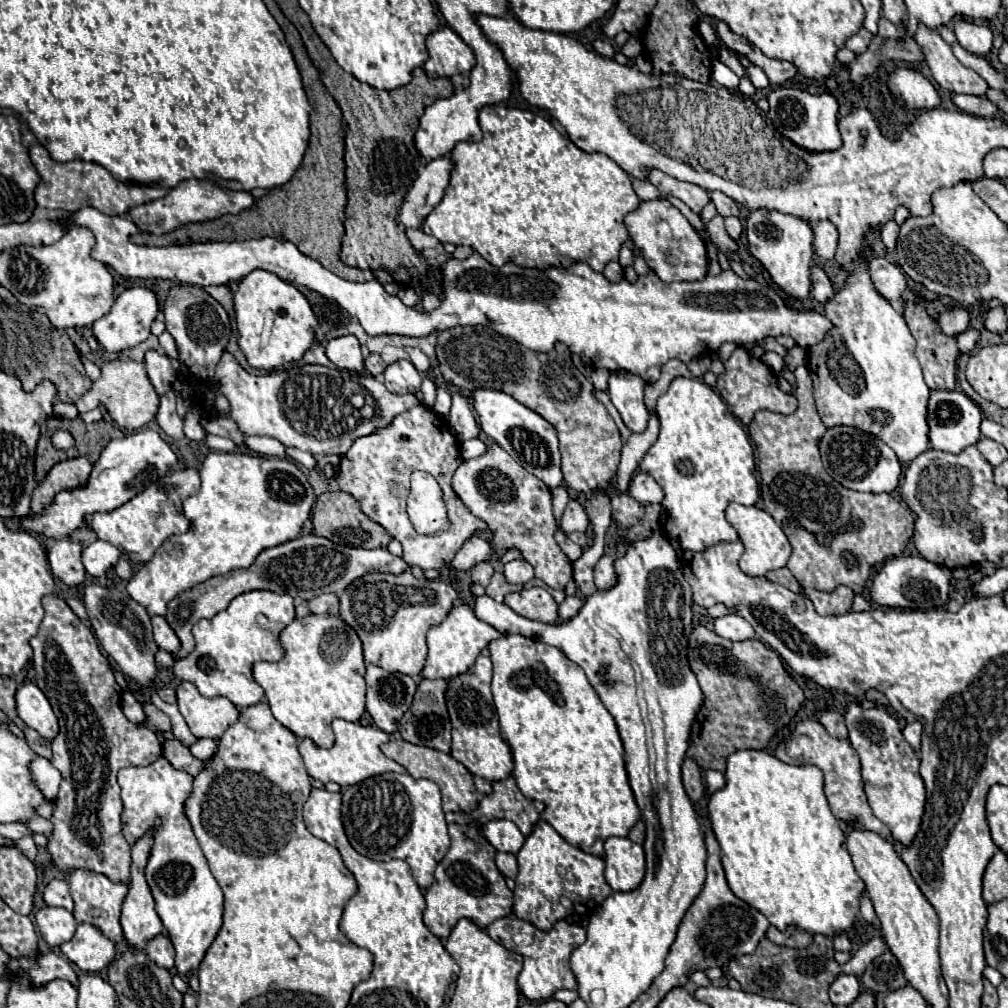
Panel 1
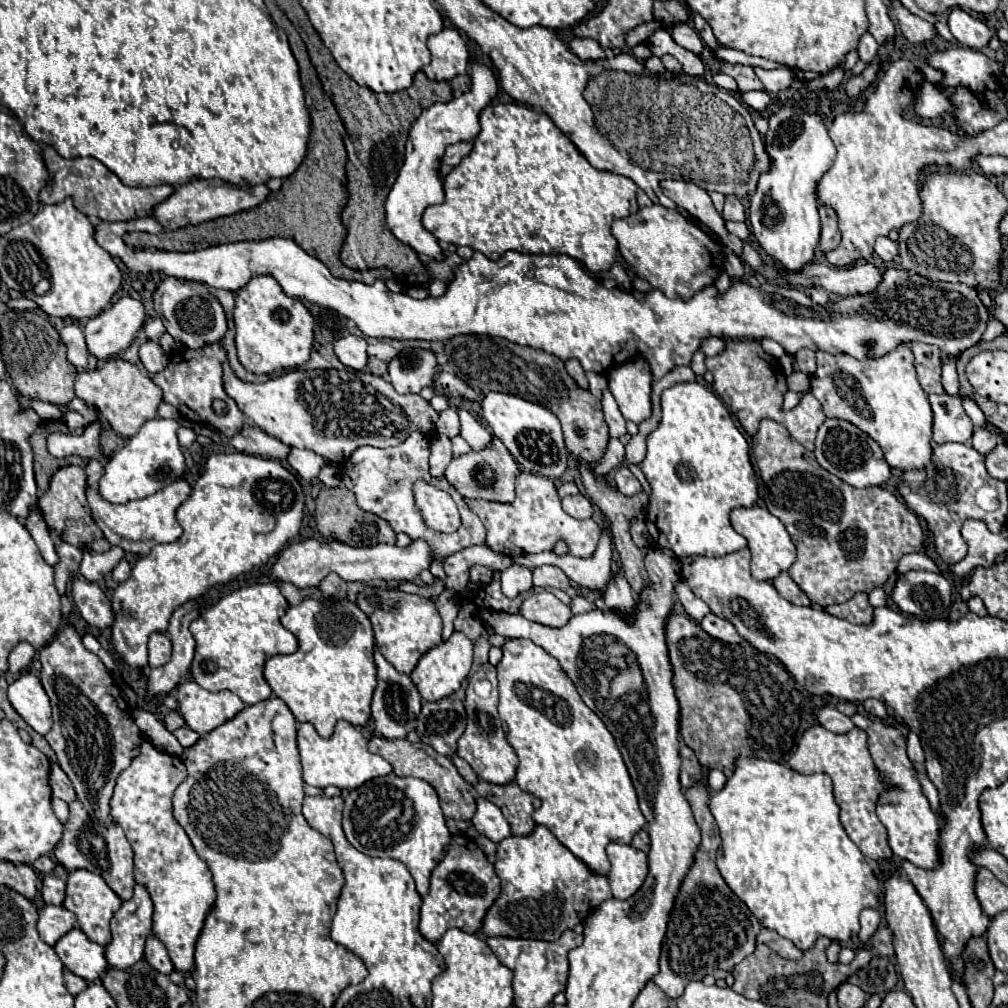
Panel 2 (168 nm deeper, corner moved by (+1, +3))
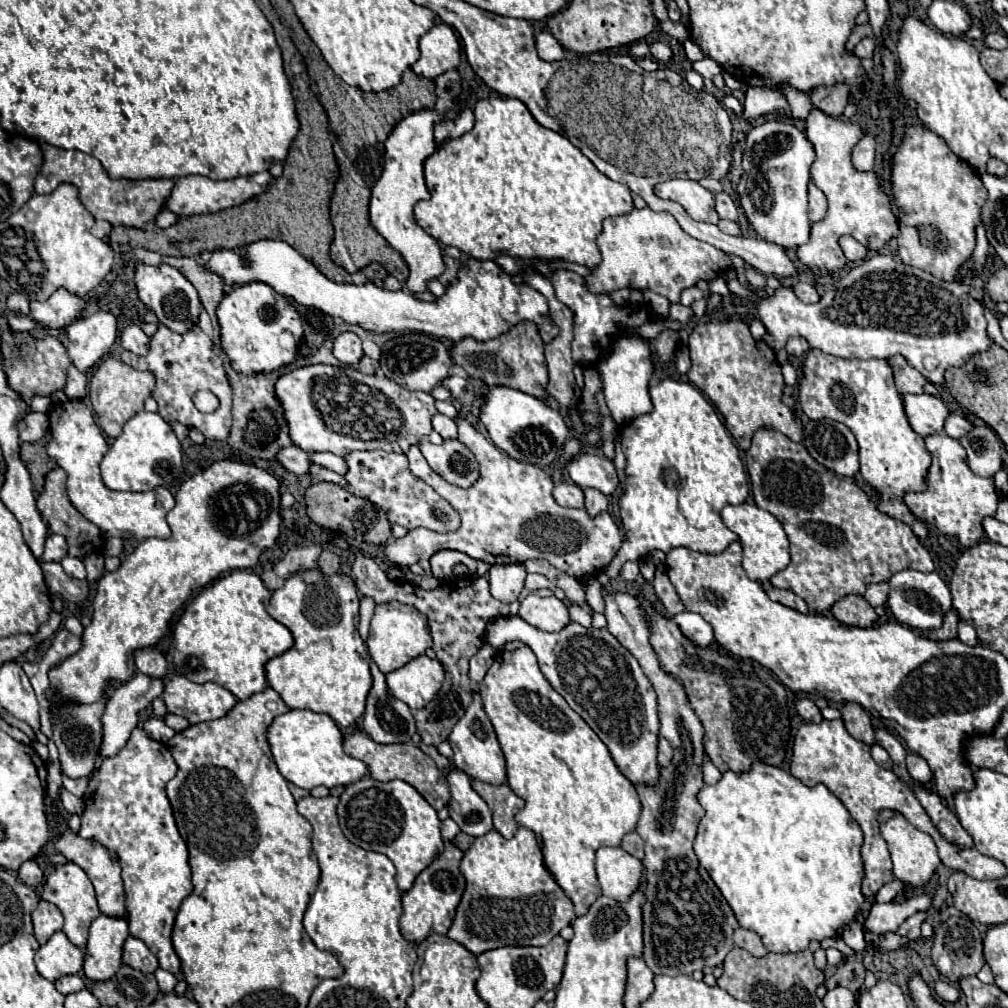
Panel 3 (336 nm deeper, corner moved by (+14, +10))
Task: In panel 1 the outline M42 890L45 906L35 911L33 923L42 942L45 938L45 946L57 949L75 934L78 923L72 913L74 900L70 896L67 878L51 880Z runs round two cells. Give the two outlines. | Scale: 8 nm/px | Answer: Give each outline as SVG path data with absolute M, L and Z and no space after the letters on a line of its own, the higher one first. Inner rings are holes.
M67 878L63 880L51 880L45 887L43 886L42 890L45 905L65 908L65 910L71 913L74 911L74 900L70 896Z
M45 905L35 911L34 915L33 923L42 942L45 938L47 948L57 949L61 944L73 938L78 923L75 921L73 913L65 908Z

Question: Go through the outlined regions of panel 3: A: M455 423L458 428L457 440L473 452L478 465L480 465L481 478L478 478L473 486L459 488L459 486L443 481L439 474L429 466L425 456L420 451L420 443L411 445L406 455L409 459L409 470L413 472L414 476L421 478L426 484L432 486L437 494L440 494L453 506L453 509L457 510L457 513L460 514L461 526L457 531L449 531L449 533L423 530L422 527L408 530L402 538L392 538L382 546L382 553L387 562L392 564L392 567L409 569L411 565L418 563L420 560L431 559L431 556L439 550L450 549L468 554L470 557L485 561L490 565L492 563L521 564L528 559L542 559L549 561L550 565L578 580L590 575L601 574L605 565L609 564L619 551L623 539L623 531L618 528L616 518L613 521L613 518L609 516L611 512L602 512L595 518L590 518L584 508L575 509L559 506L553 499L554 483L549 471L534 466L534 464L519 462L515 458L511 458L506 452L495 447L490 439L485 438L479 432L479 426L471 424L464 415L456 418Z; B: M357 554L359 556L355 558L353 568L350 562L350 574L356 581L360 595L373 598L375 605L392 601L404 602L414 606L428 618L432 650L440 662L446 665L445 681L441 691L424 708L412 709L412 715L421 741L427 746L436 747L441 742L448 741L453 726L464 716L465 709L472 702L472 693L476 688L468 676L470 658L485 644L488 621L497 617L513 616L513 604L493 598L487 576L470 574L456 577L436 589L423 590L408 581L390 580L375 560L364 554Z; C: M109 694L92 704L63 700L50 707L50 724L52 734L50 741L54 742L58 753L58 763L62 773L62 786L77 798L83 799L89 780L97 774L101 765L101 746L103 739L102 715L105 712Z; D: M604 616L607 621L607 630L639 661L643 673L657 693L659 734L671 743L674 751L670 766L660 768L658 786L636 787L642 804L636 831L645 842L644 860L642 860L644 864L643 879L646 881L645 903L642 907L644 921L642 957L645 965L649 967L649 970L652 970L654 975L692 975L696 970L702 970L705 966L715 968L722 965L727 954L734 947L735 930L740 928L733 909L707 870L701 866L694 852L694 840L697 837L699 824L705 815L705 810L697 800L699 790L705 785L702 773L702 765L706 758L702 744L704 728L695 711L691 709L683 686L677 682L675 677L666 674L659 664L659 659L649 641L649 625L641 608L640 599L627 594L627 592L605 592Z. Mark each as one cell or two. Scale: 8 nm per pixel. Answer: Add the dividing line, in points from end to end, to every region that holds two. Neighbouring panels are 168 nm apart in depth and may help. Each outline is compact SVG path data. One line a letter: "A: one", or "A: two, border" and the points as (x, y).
A: one
B: one
C: two, border (100, 761), (86, 777), (70, 778), (64, 773), (62, 774)
D: one

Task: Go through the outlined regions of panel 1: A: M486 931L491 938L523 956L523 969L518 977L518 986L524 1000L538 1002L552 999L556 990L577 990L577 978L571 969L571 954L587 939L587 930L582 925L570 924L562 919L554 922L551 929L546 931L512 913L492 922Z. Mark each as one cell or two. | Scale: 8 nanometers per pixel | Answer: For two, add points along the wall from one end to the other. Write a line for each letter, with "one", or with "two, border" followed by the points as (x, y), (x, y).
A: one

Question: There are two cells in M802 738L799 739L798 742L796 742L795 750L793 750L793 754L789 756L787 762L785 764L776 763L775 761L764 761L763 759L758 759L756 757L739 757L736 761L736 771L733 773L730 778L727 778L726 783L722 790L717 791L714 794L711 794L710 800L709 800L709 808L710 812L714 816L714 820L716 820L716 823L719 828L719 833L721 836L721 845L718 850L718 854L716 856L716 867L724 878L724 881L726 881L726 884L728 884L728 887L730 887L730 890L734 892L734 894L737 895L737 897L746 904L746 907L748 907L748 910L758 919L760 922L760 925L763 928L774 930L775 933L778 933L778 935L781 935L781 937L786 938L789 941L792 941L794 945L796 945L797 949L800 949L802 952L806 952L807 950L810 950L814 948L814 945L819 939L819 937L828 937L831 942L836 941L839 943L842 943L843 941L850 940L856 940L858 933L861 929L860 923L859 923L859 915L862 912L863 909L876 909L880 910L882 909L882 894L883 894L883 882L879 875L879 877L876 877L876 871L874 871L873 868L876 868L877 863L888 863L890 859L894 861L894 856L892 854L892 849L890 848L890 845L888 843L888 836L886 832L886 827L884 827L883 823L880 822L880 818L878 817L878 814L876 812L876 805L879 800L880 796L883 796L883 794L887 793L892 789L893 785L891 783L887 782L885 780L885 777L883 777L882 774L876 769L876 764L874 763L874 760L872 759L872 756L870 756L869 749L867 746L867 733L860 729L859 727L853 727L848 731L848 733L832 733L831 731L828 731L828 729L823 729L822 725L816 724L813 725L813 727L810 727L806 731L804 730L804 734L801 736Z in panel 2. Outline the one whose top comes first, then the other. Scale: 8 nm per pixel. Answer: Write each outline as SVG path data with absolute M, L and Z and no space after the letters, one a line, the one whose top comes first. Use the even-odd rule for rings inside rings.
M816 724L804 730L801 737L786 764L802 775L825 773L830 777L834 784L835 799L840 807L840 819L848 837L874 865L888 863L890 859L894 861L886 827L880 822L876 812L879 797L889 792L893 785L876 769L867 746L867 733L854 726L848 733L837 734Z
M739 757L736 761L736 771L730 778L727 778L722 790L711 794L709 800L710 812L719 828L721 845L716 856L716 867L730 887L730 890L746 904L748 910L758 919L763 928L774 930L781 937L792 941L797 949L806 952L814 948L819 937L828 937L831 942L856 940L861 929L859 915L863 909L882 909L883 882L879 875L876 877L874 863L867 860L867 857L858 849L858 846L848 837L840 819L840 807L834 795L834 784L825 773L814 775L802 775L794 771L788 764L776 763L775 761L764 761L756 757Z

